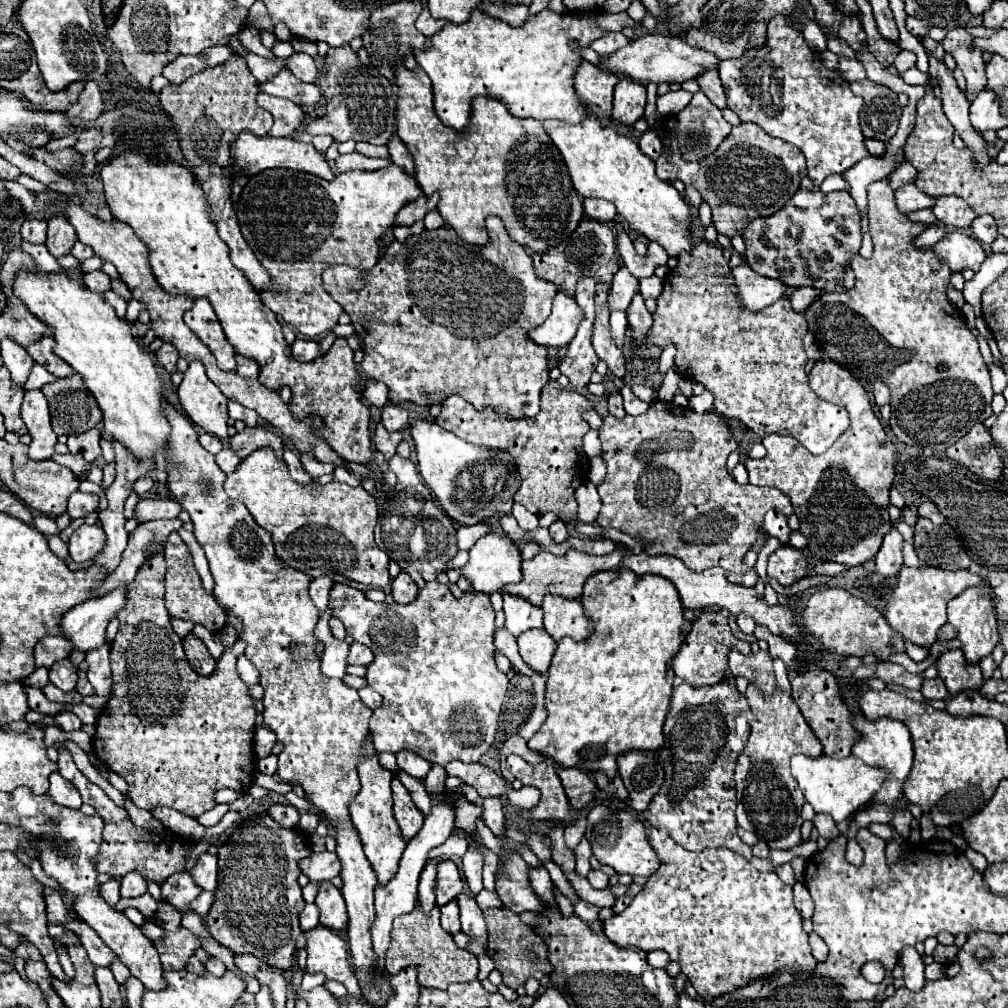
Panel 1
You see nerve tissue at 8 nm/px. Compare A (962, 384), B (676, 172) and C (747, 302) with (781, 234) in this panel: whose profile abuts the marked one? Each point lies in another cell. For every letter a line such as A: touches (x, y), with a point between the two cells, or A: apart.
A: touches (852, 272)
B: touches (771, 214)
C: touches (764, 276)

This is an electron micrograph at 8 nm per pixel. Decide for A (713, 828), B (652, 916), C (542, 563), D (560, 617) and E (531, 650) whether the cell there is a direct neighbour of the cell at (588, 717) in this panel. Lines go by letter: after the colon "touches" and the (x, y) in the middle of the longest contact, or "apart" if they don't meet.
A: touches (664, 720)
B: apart
C: touches (594, 574)
D: touches (589, 621)
E: touches (551, 658)

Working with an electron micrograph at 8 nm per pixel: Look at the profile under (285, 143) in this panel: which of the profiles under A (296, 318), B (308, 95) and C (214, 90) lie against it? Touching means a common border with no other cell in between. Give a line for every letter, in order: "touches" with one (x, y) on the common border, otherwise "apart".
A: touches (294, 170)
B: apart
C: touches (232, 143)

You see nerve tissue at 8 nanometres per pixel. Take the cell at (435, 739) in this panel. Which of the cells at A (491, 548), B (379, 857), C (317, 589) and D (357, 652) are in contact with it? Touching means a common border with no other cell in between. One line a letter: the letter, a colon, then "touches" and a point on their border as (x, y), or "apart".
A: touches (478, 591)
B: touches (373, 746)
C: touches (329, 593)
D: touches (368, 648)

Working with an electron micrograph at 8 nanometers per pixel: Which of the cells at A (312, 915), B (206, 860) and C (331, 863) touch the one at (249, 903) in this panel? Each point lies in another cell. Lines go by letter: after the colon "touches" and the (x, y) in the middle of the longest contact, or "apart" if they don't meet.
A: touches (298, 918)
B: touches (217, 873)
C: touches (299, 861)

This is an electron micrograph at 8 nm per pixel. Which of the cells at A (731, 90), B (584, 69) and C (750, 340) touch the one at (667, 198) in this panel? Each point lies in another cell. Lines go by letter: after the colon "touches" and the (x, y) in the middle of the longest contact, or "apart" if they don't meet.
A: apart
B: touches (598, 118)
C: touches (687, 251)

